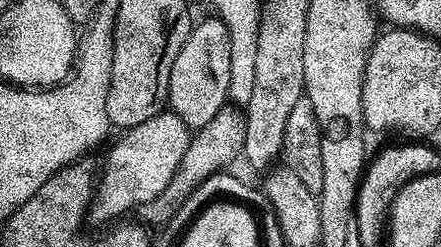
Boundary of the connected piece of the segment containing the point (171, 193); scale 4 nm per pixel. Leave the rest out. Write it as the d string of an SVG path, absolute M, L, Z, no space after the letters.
M237 106L221 108L219 114L215 114L215 118L207 122L207 126L198 128L192 133L187 154L183 154L183 162L179 162L179 170L175 170L171 182L167 182L167 187L163 190L163 194L159 194L159 198L147 202L140 208L139 216L142 216L140 219L146 225L167 223L185 203L193 200L195 190L199 190L199 186L203 186L207 178L211 178L217 172L226 171L233 166L229 164L239 160L245 150L246 138L244 111Z

